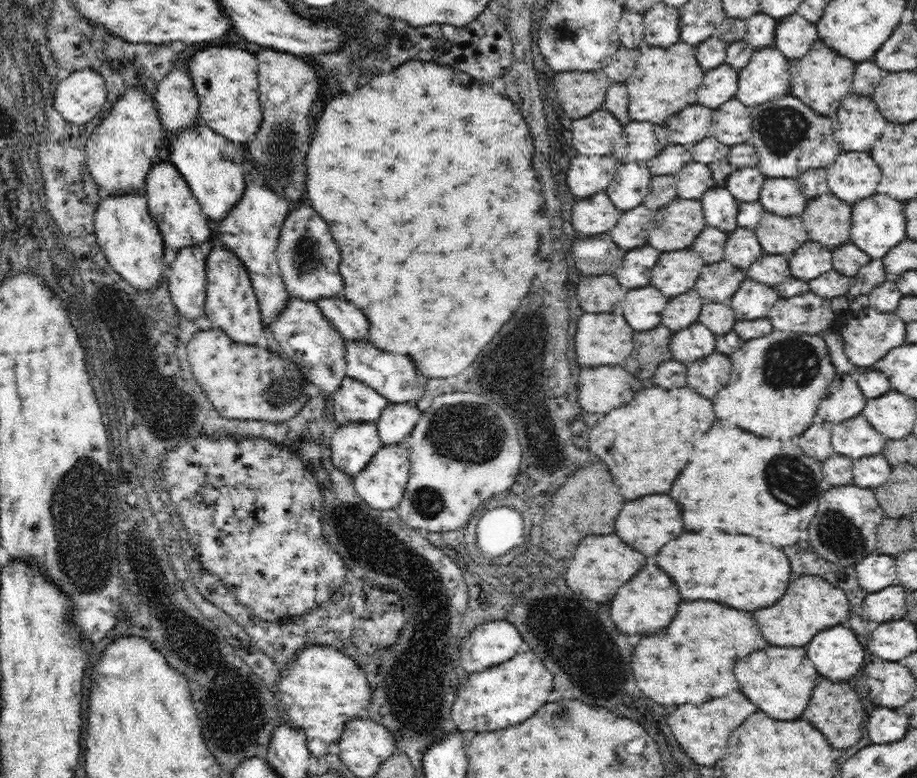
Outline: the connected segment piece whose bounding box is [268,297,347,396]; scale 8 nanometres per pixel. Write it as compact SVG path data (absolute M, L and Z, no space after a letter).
M289 297L284 310L268 328L274 338L275 347L288 362L300 368L309 382L319 386L323 396L335 394L346 376L345 340L334 327L334 323L324 317L315 302Z

